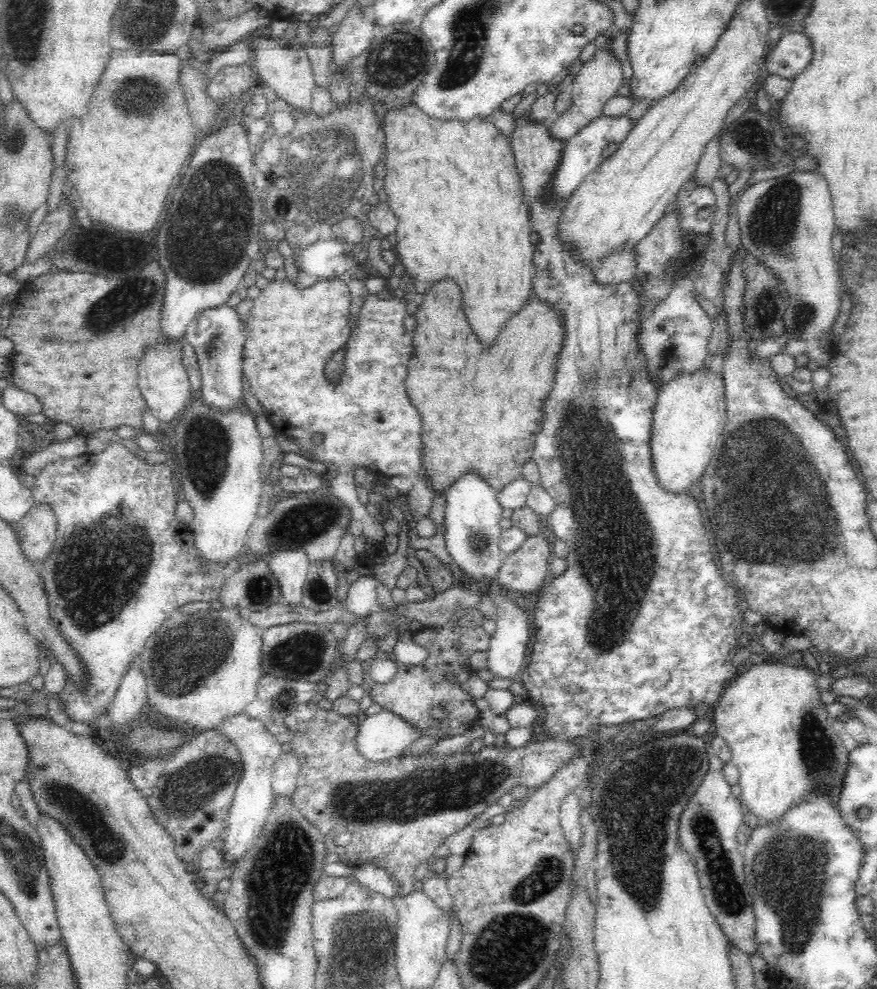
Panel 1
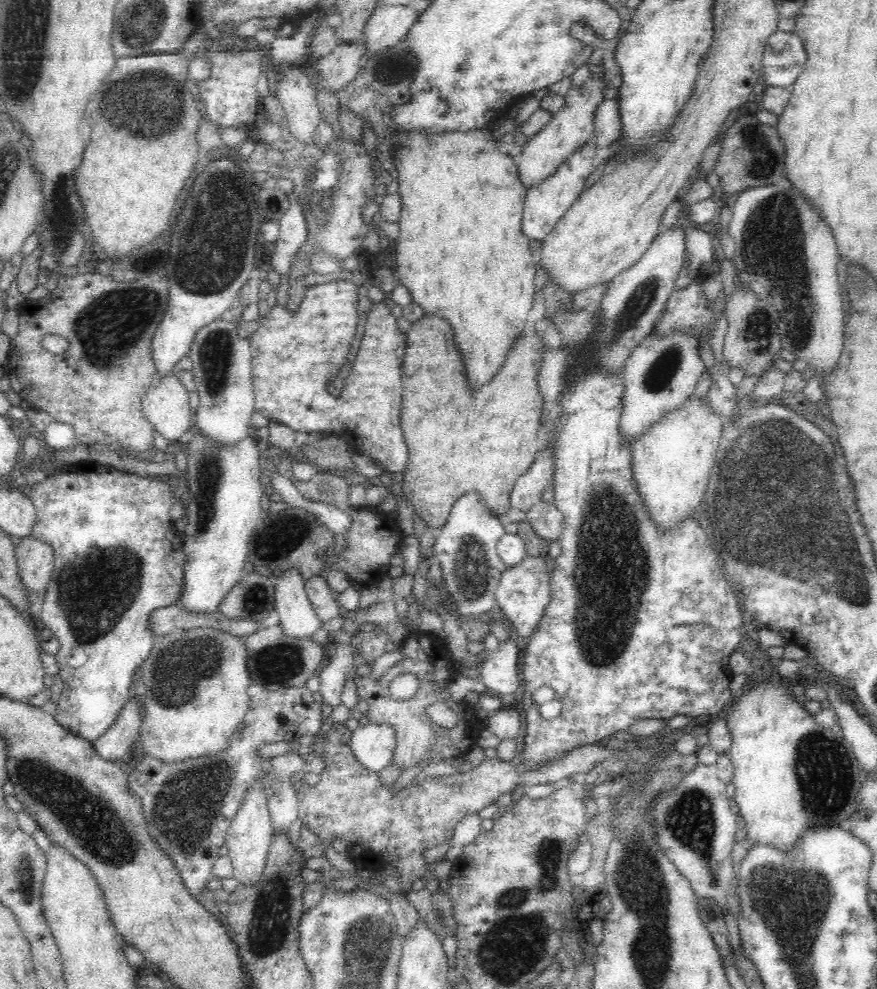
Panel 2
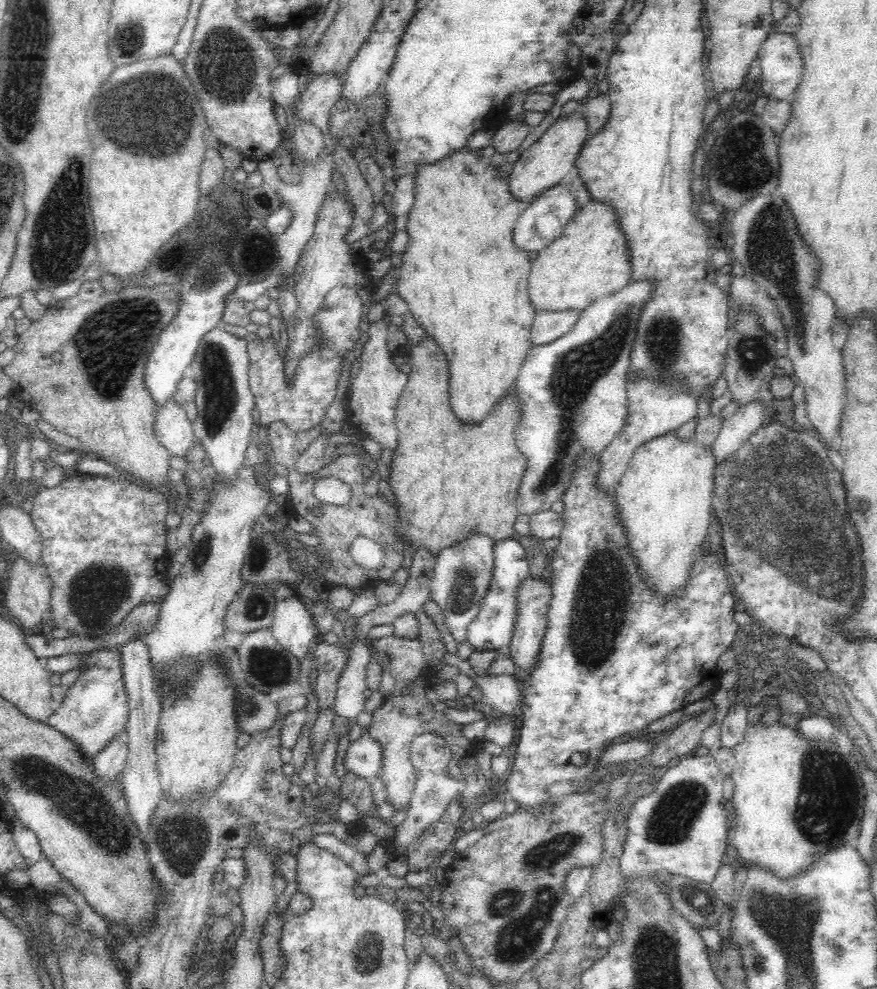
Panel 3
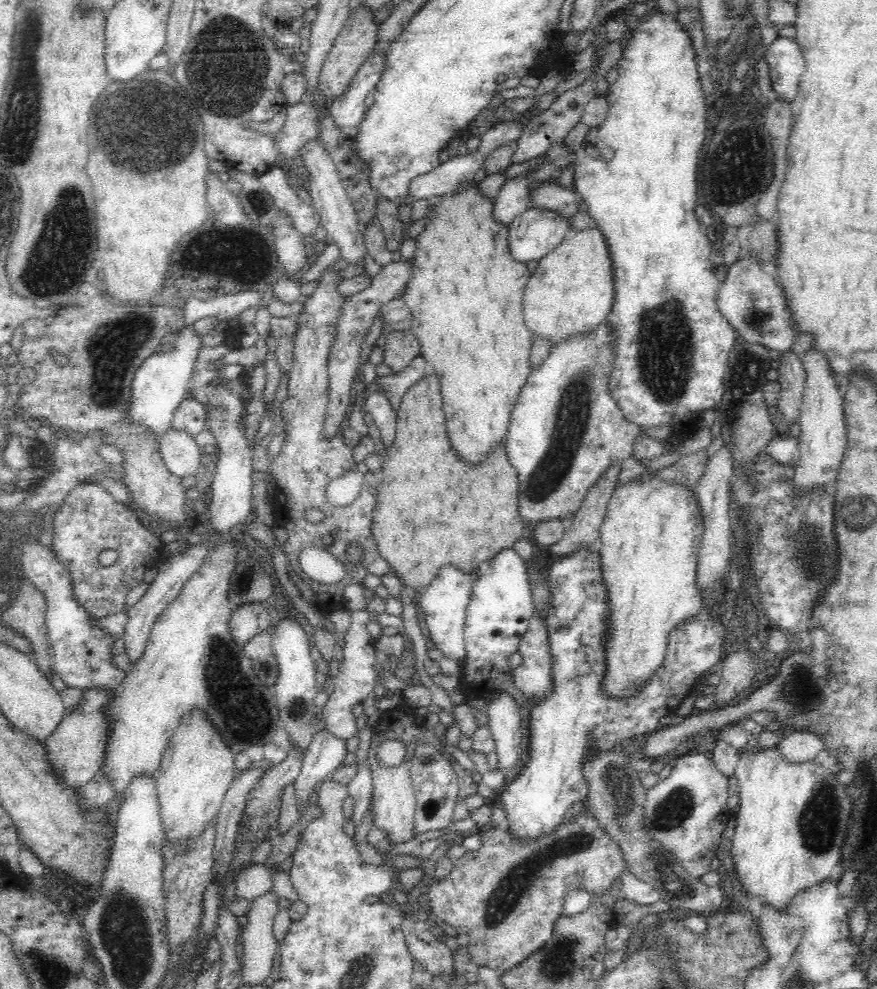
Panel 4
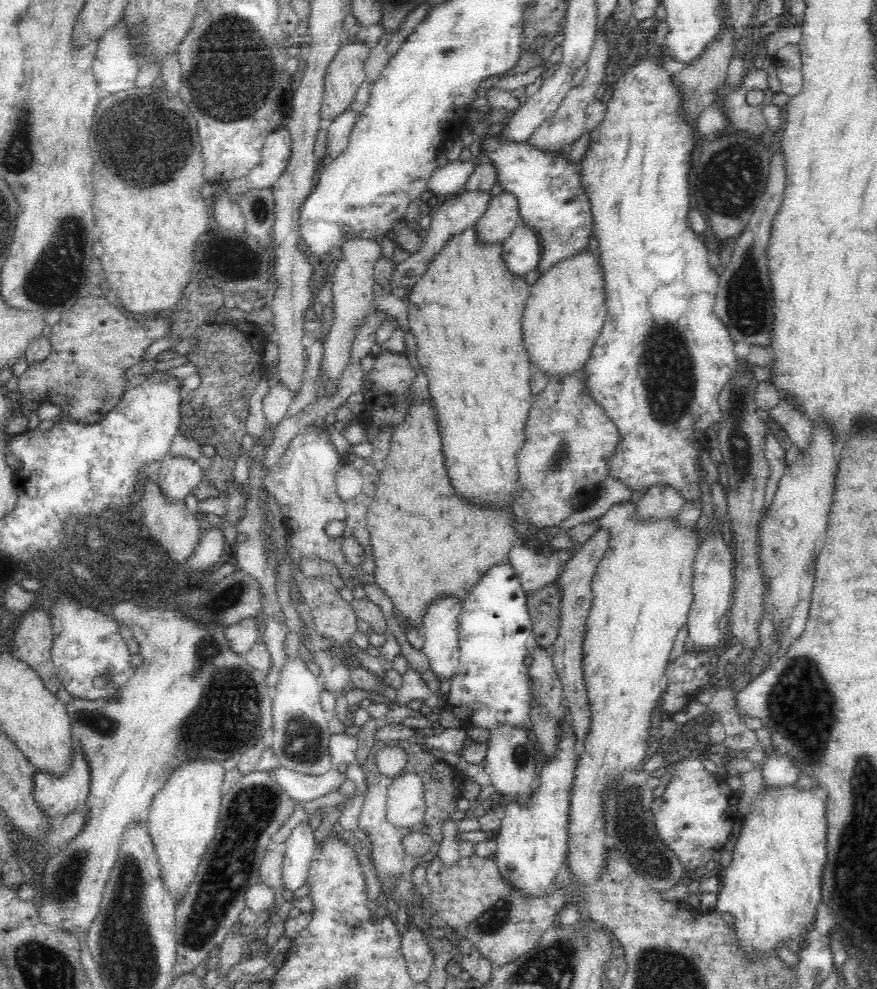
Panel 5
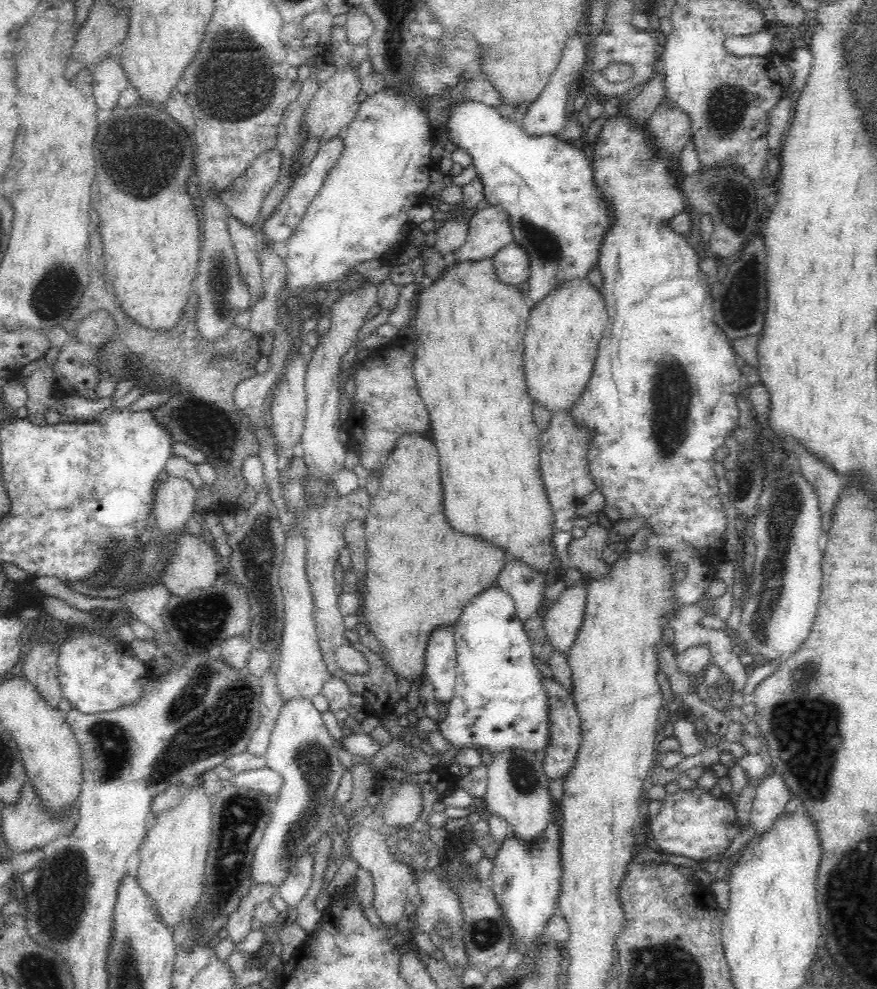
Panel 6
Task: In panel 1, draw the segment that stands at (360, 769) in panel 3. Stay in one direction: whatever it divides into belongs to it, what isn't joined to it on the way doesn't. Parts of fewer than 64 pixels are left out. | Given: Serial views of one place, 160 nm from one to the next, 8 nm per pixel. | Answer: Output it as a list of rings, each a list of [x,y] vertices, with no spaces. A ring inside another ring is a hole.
[[[380,711],[365,718],[359,727],[356,748],[366,761],[383,763],[401,753],[421,736],[396,713]]]

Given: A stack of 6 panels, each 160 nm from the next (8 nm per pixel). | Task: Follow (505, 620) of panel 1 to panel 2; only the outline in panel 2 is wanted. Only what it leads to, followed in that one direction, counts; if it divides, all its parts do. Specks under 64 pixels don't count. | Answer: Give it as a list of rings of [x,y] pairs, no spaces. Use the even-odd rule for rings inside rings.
[[[514,638],[502,641],[495,651],[489,651],[486,662],[479,668],[481,682],[486,692],[492,696],[500,697],[521,693],[521,684],[518,681],[518,648]]]

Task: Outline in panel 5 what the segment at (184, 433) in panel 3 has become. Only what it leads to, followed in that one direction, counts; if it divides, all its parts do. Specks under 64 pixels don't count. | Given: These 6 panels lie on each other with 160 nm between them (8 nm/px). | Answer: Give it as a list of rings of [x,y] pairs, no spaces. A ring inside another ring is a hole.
[[[168,455],[160,463],[161,467],[154,476],[154,481],[160,487],[160,493],[164,493],[164,497],[168,497],[172,503],[184,501],[203,478],[200,466],[188,458],[173,458]]]

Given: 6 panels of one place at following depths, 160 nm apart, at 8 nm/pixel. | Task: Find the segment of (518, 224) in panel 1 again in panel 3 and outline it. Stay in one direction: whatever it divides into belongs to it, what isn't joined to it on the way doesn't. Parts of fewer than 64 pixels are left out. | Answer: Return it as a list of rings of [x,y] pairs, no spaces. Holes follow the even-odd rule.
[[[467,147],[451,152],[441,161],[420,165],[416,172],[418,174],[418,178],[416,178],[416,202],[413,202],[412,210],[408,216],[408,226],[405,228],[410,240],[408,240],[406,250],[403,252],[404,259],[398,269],[399,275],[393,291],[404,299],[408,305],[409,314],[416,320],[421,329],[424,329],[425,336],[432,338],[436,346],[442,349],[442,353],[448,361],[448,396],[452,413],[456,415],[456,419],[460,418],[466,424],[478,424],[480,420],[484,420],[491,413],[492,408],[495,408],[502,397],[512,391],[519,377],[520,366],[522,366],[522,362],[530,350],[530,328],[532,328],[534,314],[536,314],[530,306],[527,291],[531,262],[528,254],[519,250],[513,242],[513,228],[516,220],[524,213],[530,202],[517,202],[509,192],[507,179],[499,178],[498,168],[484,162],[484,159],[480,159]]]

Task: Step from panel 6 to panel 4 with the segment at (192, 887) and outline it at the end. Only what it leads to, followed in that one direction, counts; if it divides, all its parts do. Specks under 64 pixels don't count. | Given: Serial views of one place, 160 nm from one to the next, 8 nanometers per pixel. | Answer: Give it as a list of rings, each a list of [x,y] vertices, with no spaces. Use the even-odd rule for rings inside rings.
[[[194,711],[184,718],[165,750],[155,785],[160,804],[160,820],[165,841],[183,843],[199,837],[208,825],[214,824],[236,774],[235,754],[202,711]]]

